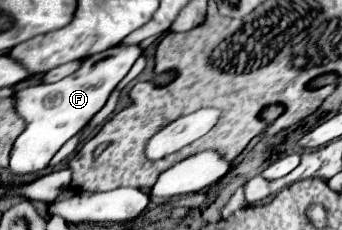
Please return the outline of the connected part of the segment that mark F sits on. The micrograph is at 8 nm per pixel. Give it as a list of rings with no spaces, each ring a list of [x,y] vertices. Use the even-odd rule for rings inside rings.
[[[138,46],[116,48],[110,58],[102,58],[94,64],[88,58],[84,58],[78,72],[74,72],[72,76],[68,76],[60,82],[38,84],[38,86],[30,86],[26,90],[16,92],[16,110],[26,120],[26,124],[34,124],[34,128],[52,124],[54,120],[60,122],[60,132],[56,132],[56,134],[58,134],[58,142],[62,146],[70,138],[68,132],[82,130],[82,126],[86,126],[92,120],[92,116],[106,104],[110,92],[128,74],[128,70],[136,62],[136,58],[140,58]]]

